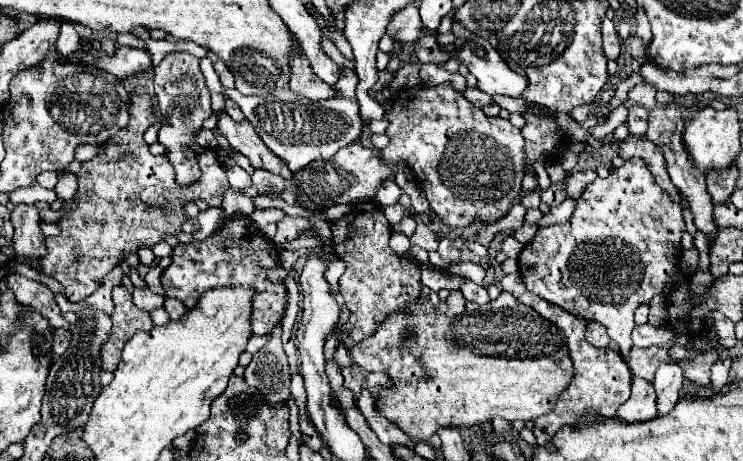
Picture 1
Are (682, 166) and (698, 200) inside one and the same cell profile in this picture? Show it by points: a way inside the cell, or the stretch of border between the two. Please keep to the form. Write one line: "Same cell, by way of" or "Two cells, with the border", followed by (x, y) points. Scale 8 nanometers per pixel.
Same cell, by way of (692, 183)

